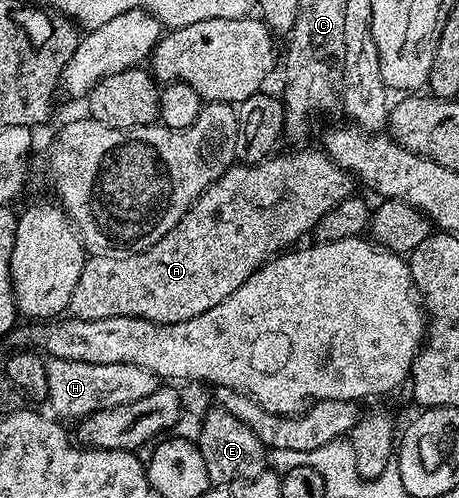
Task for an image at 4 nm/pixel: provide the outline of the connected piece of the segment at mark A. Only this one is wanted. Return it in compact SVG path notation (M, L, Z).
M292 149L289 155L273 154L255 165L233 165L218 181L201 193L198 201L154 245L135 253L105 253L85 258L82 277L74 285L68 311L78 319L102 317L138 317L155 323L190 321L206 309L214 309L218 301L226 301L269 259L299 244L304 234L315 232L318 221L344 199L353 194L354 179L340 170L323 150Z

